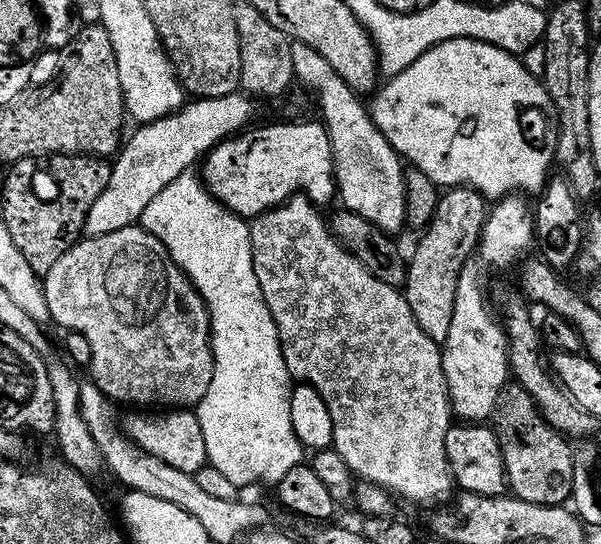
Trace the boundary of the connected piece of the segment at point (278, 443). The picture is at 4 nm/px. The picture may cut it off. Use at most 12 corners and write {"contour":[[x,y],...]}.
{"contour":[[181,173],[139,224],[205,300],[208,464],[275,487],[302,464],[250,222]]}

